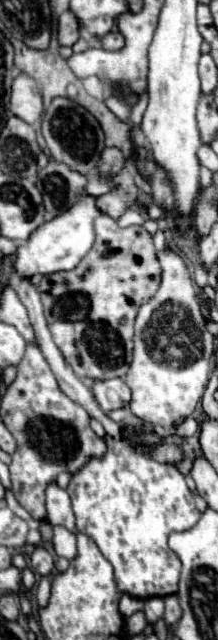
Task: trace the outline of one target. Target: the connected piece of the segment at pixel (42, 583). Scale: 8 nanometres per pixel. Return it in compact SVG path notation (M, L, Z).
M39 577L35 589L39 589L39 603L41 603L41 607L45 607L49 603L49 593L51 593L49 579L47 577Z

